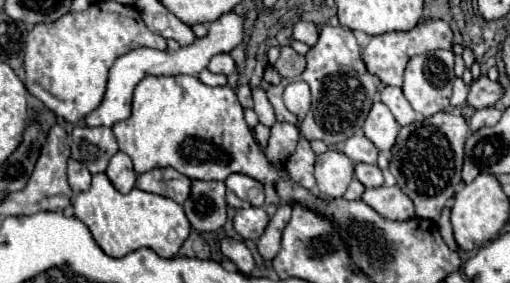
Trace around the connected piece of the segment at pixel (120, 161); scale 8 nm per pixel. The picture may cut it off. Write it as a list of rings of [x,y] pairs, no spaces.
[[[118,151],[110,163],[108,163],[108,169],[106,169],[106,175],[108,179],[112,181],[112,185],[120,191],[120,193],[128,193],[134,189],[134,181],[136,181],[136,173],[132,169],[132,159]]]

